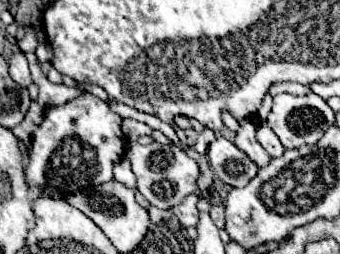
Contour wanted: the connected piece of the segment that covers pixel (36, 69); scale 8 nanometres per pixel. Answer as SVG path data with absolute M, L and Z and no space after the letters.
M25 53L28 60L32 80L37 83L39 87L39 99L37 103L41 107L51 107L51 105L63 105L71 99L75 99L77 95L83 95L87 93L85 89L77 89L77 87L67 87L67 85L55 85L51 83L43 73L41 73L41 67L35 53Z

